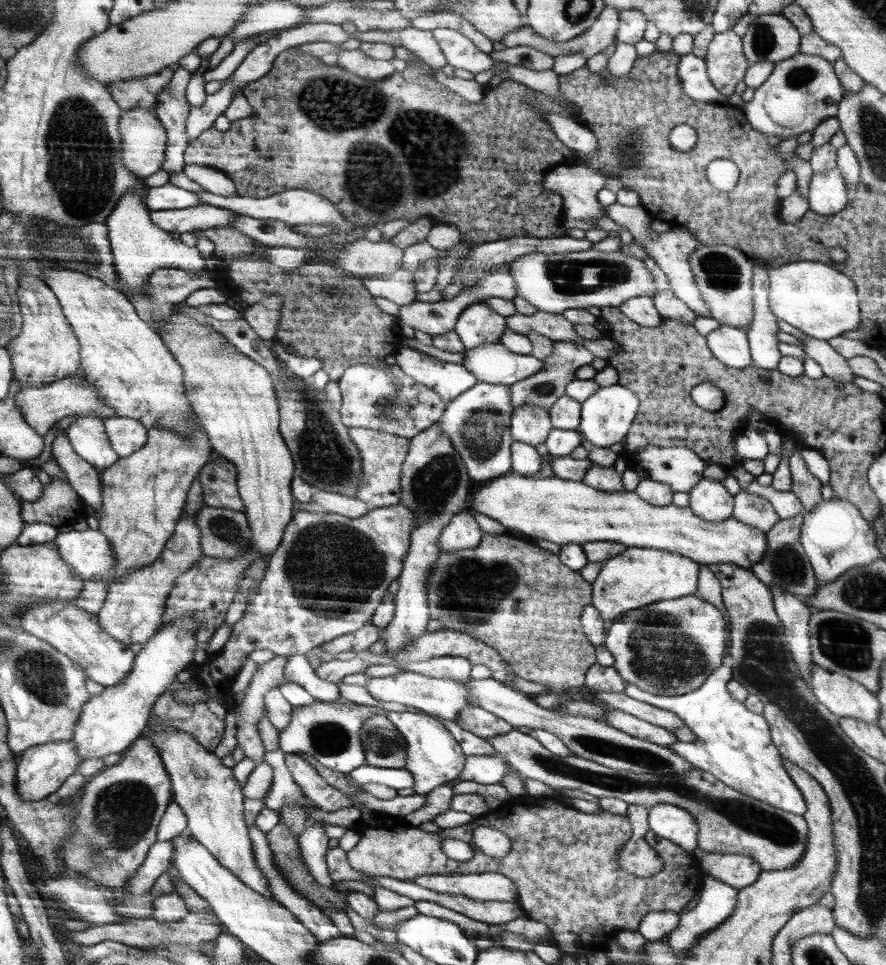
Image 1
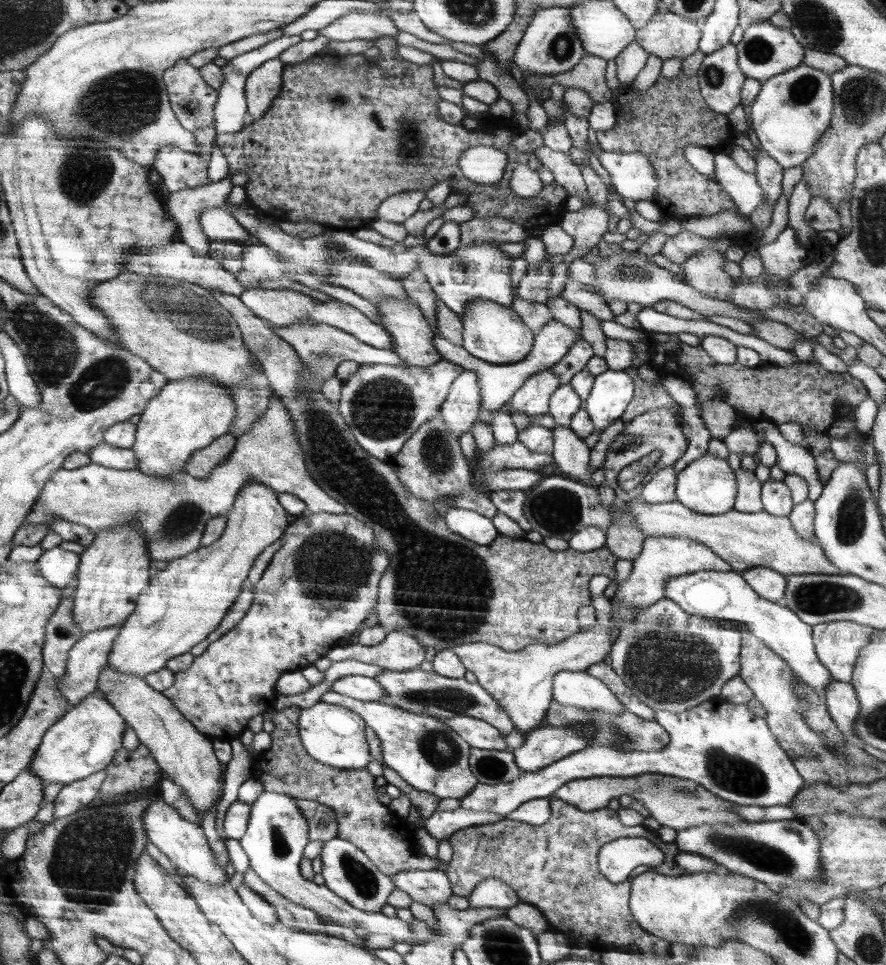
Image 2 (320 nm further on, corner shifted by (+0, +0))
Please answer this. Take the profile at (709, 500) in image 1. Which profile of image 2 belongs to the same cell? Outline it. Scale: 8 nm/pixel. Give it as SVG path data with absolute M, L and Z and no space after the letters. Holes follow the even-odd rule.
M706 453L693 460L677 474L675 495L678 502L686 508L694 509L702 515L720 515L733 509L737 495L737 480L735 471L728 465L728 461Z

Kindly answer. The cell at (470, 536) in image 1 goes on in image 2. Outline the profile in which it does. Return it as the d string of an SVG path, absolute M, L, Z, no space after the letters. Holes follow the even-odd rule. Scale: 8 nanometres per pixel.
M452 507L446 512L444 520L454 534L473 541L479 546L493 543L498 536L497 528L491 518L482 516L478 512Z

